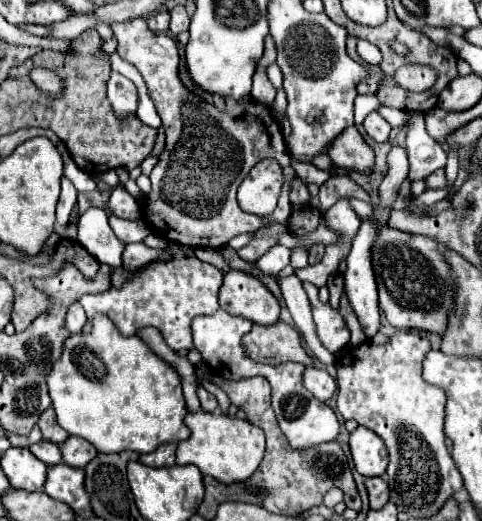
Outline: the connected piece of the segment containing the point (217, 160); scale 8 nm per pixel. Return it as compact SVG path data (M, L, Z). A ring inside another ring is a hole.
M142 18L112 24L112 30L118 40L120 58L136 66L142 74L148 96L162 118L162 126L166 126L166 146L150 174L152 192L146 198L150 212L158 212L164 222L178 232L172 236L180 236L178 242L192 248L222 248L242 232L256 232L266 224L286 222L290 216L288 194L296 170L290 164L286 140L272 110L252 96L240 100L224 98L226 110L218 110L214 104L190 92L180 80L180 54L176 42L166 34L152 32ZM264 158L278 160L284 173L278 206L268 220L242 212L236 202L240 182L250 168Z

